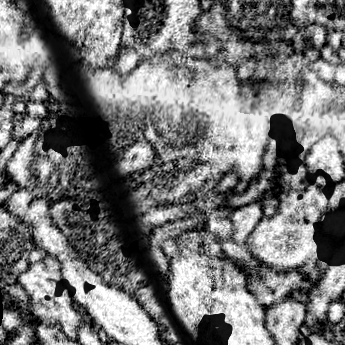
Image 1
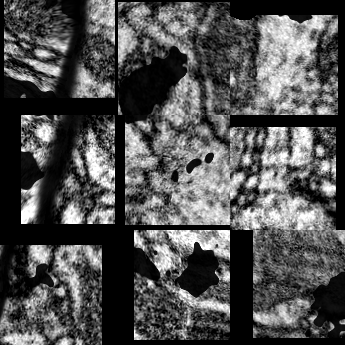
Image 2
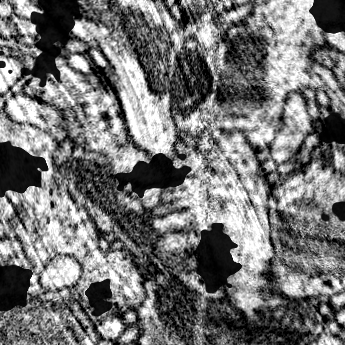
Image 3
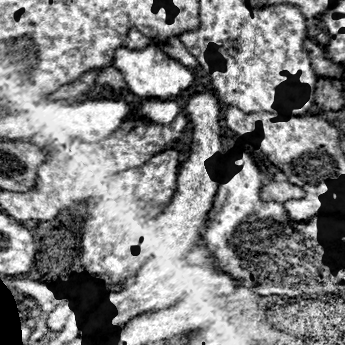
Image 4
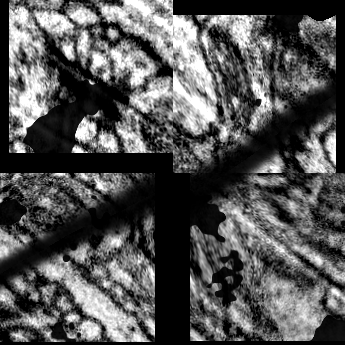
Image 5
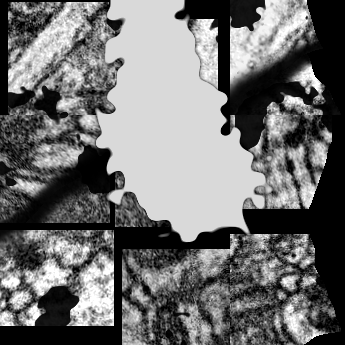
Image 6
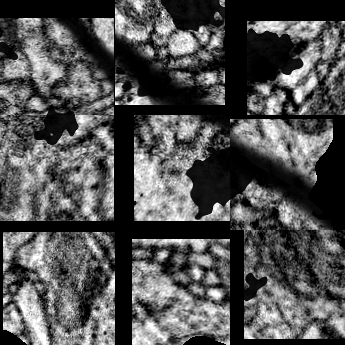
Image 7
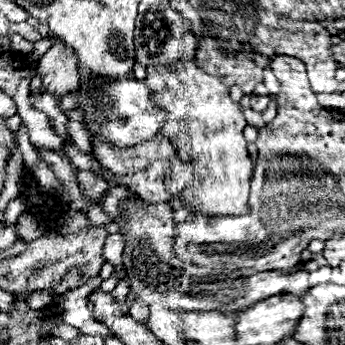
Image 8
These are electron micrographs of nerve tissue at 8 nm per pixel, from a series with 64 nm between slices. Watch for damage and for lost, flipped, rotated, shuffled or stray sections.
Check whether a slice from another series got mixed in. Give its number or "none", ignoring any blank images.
4

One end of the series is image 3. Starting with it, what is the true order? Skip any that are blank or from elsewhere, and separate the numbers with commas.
3, 2, 8, 7, 5, 6, 1

